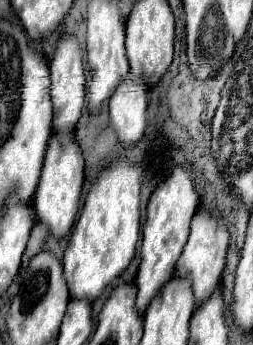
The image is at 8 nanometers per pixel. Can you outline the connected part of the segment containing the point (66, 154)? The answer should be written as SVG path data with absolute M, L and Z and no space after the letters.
M53 134L47 150L45 160L41 168L39 186L33 196L33 208L39 218L39 222L49 226L49 232L55 238L61 238L69 232L77 210L79 210L79 198L81 198L81 186L83 186L83 154L73 134Z

